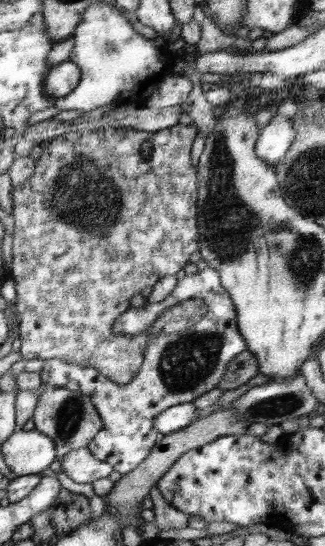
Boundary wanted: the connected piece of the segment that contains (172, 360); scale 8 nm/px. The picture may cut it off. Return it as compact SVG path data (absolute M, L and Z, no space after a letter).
M208 266L202 271L198 270L195 274L186 274L177 282L174 291L162 302L147 302L144 306L130 307L125 313L117 318L113 330L121 335L138 336L147 332L149 328L161 317L162 312L179 302L198 299L206 303L207 312L198 324L194 324L186 333L179 332L170 335L150 335L147 338L145 346L145 360L132 382L122 385L114 382L112 379L104 378L104 375L92 366L80 366L66 362L60 358L46 359L44 367L39 372L43 384L50 386L65 387L69 380L76 380L82 394L89 395L97 411L104 419L104 428L93 438L93 441L87 446L87 449L98 459L108 461L116 472L128 474L134 470L146 457L152 452L154 446L160 440L162 434L156 427L157 417L164 413L166 409L172 406L184 403L192 403L203 394L209 393L210 390L216 389L225 376L226 369L234 358L240 356L248 350L248 343L240 334L237 327L237 309L229 292L221 286L220 275L217 270Z

